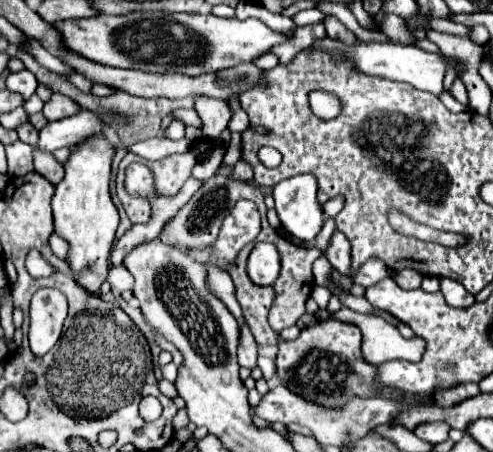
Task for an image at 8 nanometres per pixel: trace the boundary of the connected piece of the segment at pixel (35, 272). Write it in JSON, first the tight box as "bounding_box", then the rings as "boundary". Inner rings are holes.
{"bounding_box":[26,255,52,277],"boundary":[[[40,255],[40,257],[26,257],[26,269],[28,269],[28,273],[32,275],[32,277],[48,277],[48,275],[52,275],[52,267],[48,265],[48,261]]]}

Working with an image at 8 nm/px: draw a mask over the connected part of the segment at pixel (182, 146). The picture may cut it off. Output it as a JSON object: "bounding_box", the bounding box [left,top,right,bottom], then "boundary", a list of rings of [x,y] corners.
{"bounding_box":[127,136,192,160],"boundary":[[[157,136],[140,141],[127,148],[127,151],[136,153],[146,160],[158,160],[174,153],[183,153],[192,144],[185,137],[180,140],[171,140]]]}

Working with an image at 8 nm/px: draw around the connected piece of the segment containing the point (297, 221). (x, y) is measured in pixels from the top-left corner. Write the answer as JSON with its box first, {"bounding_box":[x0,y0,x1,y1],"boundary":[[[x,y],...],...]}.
{"bounding_box":[272,175,324,241],"boundary":[[[294,175],[280,181],[272,197],[286,233],[300,241],[312,241],[324,223],[322,207],[316,201],[316,177]]]}

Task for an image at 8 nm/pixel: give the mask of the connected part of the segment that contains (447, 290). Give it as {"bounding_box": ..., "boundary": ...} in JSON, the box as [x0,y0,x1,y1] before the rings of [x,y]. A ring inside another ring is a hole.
{"bounding_box":[440,277,474,309],"boundary":[[[448,277],[440,279],[440,293],[444,295],[446,303],[456,309],[468,309],[474,303],[474,295],[464,291],[464,287]]]}

